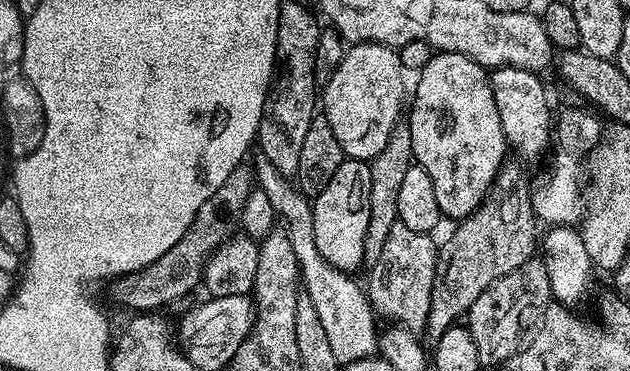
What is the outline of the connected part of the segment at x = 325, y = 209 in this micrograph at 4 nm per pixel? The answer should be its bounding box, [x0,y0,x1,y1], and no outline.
[312,159,372,274]

